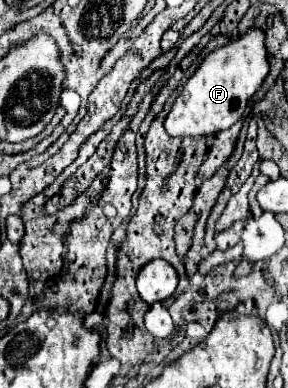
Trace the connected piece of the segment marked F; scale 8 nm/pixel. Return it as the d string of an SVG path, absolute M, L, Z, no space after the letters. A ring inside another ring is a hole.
M259 28L249 30L245 36L215 48L195 70L195 74L183 86L171 112L165 118L165 130L169 136L213 136L231 128L245 112L251 96L261 88L269 74L265 34Z

